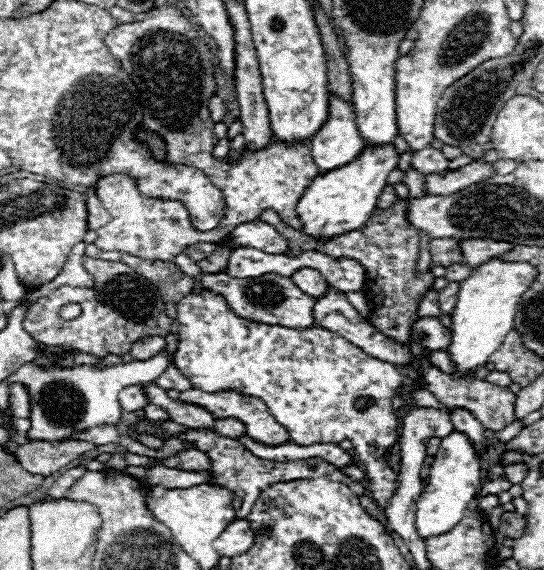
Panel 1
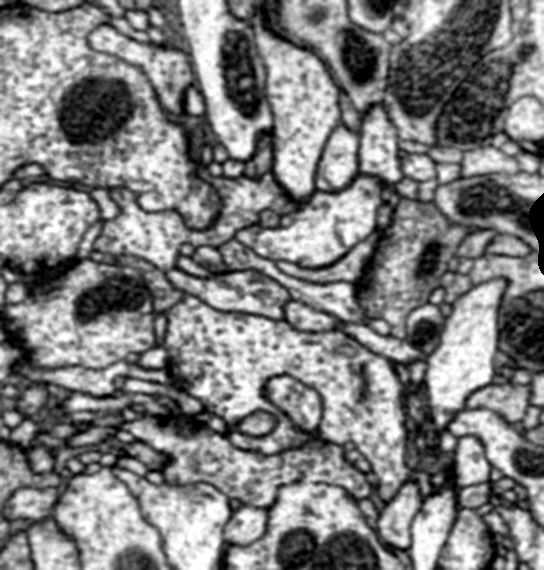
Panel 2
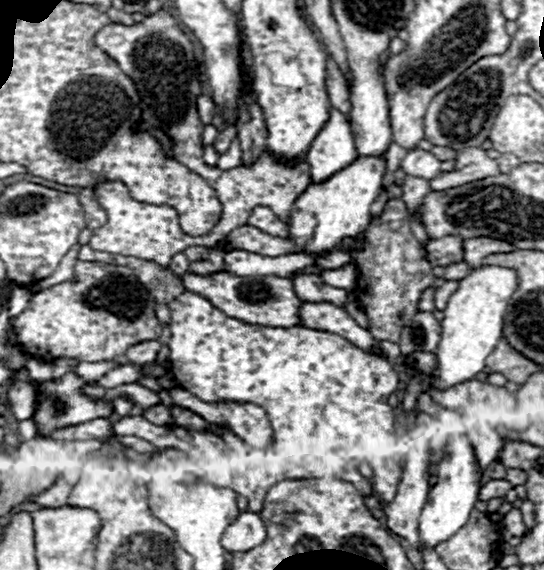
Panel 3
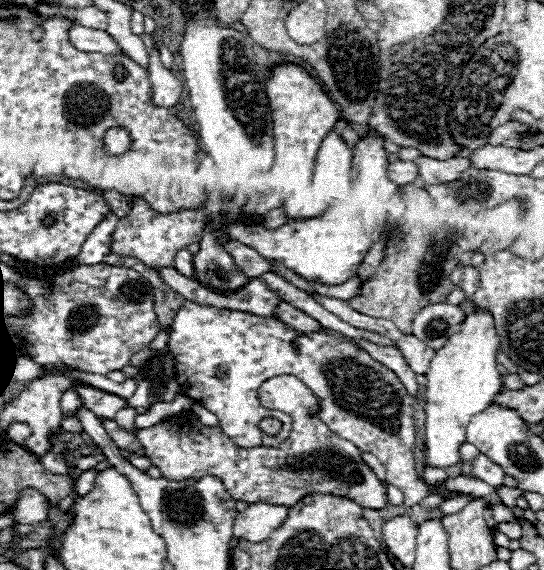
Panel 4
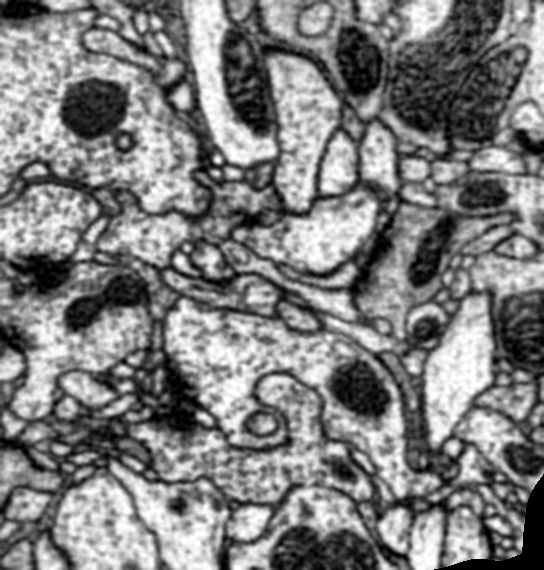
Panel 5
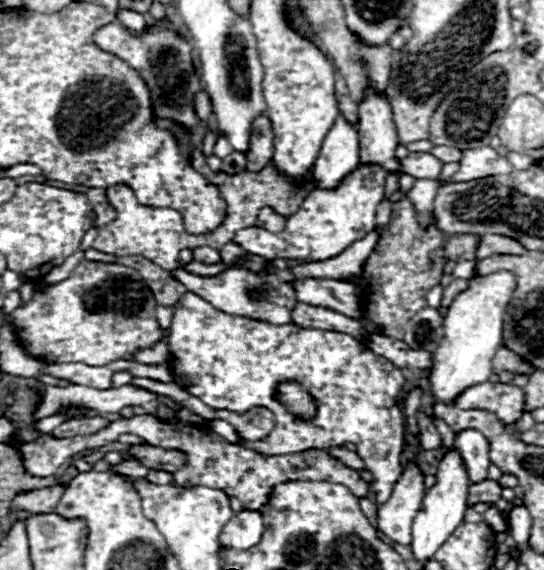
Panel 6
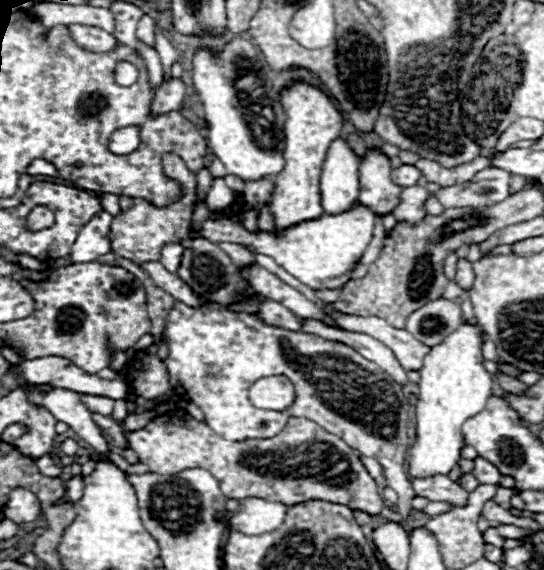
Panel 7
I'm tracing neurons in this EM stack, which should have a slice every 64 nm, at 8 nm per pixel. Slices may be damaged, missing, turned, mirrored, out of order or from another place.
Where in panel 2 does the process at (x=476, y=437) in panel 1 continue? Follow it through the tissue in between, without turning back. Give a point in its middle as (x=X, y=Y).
(x=472, y=468)

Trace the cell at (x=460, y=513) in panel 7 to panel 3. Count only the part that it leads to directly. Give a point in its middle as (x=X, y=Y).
(x=476, y=548)

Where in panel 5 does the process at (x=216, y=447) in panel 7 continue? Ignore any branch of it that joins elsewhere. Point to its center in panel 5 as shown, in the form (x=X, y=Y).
(x=181, y=451)

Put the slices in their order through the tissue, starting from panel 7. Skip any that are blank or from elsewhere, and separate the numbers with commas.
7, 4, 5, 2, 6, 3, 1

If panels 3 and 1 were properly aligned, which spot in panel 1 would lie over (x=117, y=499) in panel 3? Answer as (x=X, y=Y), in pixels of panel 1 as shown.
(x=112, y=501)

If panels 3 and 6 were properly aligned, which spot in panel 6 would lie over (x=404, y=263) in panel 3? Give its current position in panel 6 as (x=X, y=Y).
(x=409, y=262)

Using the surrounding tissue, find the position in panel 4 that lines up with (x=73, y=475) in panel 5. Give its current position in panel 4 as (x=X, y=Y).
(x=80, y=477)

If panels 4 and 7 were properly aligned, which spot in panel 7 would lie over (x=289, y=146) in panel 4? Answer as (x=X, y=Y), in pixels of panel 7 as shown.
(x=296, y=147)

